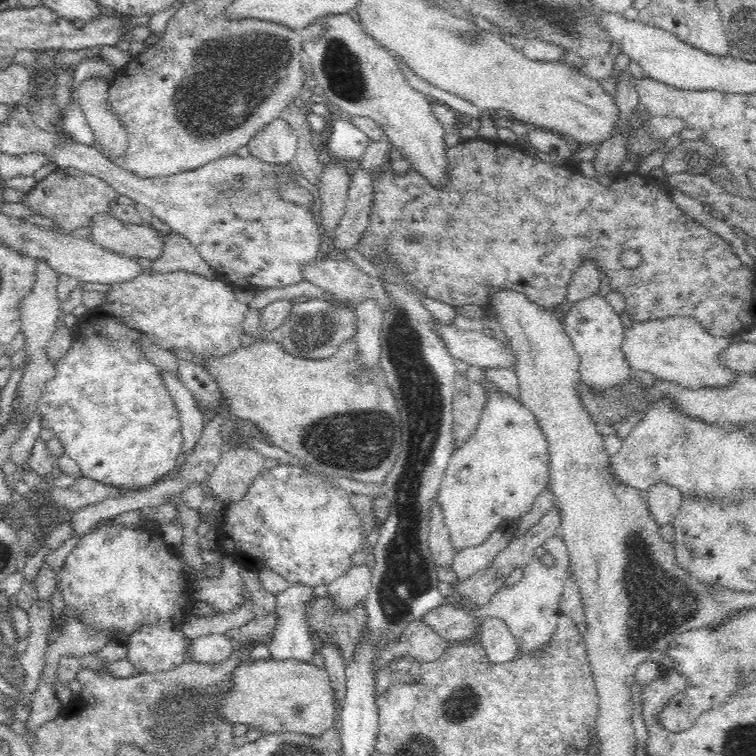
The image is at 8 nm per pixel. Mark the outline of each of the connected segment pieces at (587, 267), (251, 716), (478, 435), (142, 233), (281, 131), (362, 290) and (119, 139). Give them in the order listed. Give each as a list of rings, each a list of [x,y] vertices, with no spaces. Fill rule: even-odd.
[[[586,260],[572,276],[565,300],[571,303],[584,301],[599,294],[601,271],[593,260]]]
[[[247,656],[236,670],[232,678],[232,688],[222,690],[218,698],[218,711],[222,713],[222,720],[233,725],[245,724],[249,728],[259,728],[263,733],[298,733],[319,737],[325,730],[335,726],[336,703],[334,703],[334,689],[325,666],[303,660],[289,658],[286,660],[261,659],[251,662]]]
[[[485,389],[485,395],[487,401],[480,423],[475,433],[453,450],[436,498],[456,553],[465,548],[480,546],[496,530],[515,527],[518,520],[532,510],[536,498],[544,492],[544,488],[550,488],[548,439],[535,415],[522,401],[506,395],[500,389]]]
[[[108,212],[95,214],[88,227],[92,241],[118,254],[151,260],[162,254],[162,234],[150,224],[131,224]]]
[[[281,117],[268,122],[247,144],[249,152],[269,163],[294,163],[298,148],[298,134]]]
[[[322,256],[318,260],[314,260],[314,264],[305,265],[303,267],[305,282],[314,284],[322,288],[326,297],[342,306],[355,307],[362,304],[364,300],[376,300],[381,310],[386,312],[390,306],[390,297],[384,291],[384,286],[377,278],[372,278],[368,274],[364,274],[351,260],[342,258],[342,260],[333,260],[329,257]]]
[[[88,78],[83,80],[77,86],[77,99],[82,108],[85,118],[91,127],[96,140],[100,143],[100,152],[110,157],[120,157],[125,153],[128,148],[128,137],[125,128],[120,124],[120,120],[115,116],[112,110],[108,109],[108,103],[106,103],[109,97],[109,80],[99,78]]]

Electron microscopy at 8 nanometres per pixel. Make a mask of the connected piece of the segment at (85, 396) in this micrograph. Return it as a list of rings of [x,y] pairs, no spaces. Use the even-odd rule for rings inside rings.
[[[176,270],[174,272],[159,274],[159,272],[151,271],[150,274],[141,273],[133,280],[115,283],[110,286],[110,292],[104,294],[106,300],[94,309],[85,309],[79,312],[78,323],[73,330],[74,342],[72,348],[68,350],[58,362],[55,364],[56,374],[52,380],[49,380],[44,387],[44,390],[39,398],[39,411],[42,415],[41,426],[49,428],[54,433],[54,436],[60,440],[63,445],[64,452],[74,459],[81,470],[81,476],[97,480],[102,484],[118,488],[139,489],[140,487],[151,486],[159,479],[163,479],[168,474],[175,472],[176,459],[182,453],[183,434],[181,431],[181,421],[179,411],[176,409],[174,399],[166,387],[166,383],[162,381],[161,368],[154,366],[140,350],[140,340],[148,338],[154,344],[158,344],[160,348],[167,351],[174,351],[175,349],[182,351],[190,351],[198,356],[224,356],[235,352],[241,348],[241,336],[244,333],[241,322],[247,318],[247,313],[250,307],[246,304],[241,304],[234,296],[230,284],[220,277],[211,280],[196,274],[185,272],[184,270]]]

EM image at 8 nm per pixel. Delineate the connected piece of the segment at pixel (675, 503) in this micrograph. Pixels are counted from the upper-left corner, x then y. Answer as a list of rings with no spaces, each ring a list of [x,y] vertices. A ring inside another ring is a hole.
[[[665,482],[654,484],[650,486],[650,490],[645,492],[648,510],[658,526],[673,524],[683,498],[683,494],[675,486],[670,486]]]

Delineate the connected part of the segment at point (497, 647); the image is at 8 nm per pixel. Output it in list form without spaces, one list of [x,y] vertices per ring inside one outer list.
[[[482,618],[479,624],[480,639],[488,659],[494,663],[513,661],[520,655],[519,646],[510,627],[500,618]]]

